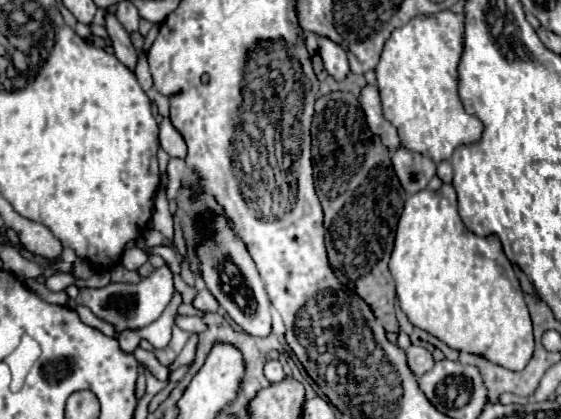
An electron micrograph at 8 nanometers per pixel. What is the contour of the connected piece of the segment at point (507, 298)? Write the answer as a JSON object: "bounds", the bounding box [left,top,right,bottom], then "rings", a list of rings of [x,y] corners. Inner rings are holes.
{"bounds":[390,184,534,372],"rings":[[[442,184],[442,188],[436,192],[420,190],[406,200],[398,220],[394,250],[390,258],[390,274],[396,280],[400,308],[416,328],[426,330],[458,352],[482,356],[512,372],[524,370],[530,362],[534,352],[534,336],[520,280],[512,264],[506,260],[498,238],[480,238],[462,224],[452,184]]]}

